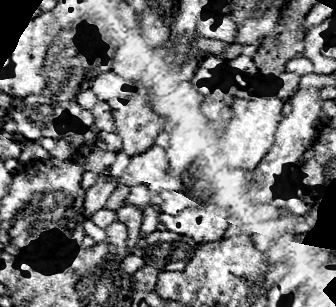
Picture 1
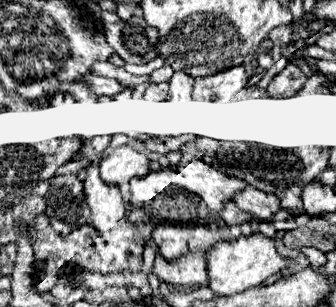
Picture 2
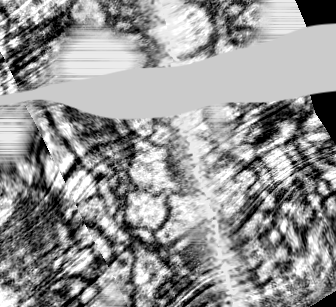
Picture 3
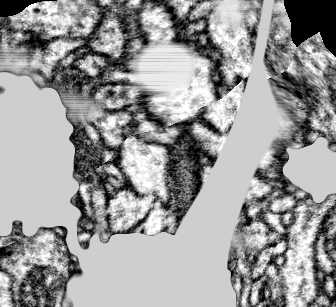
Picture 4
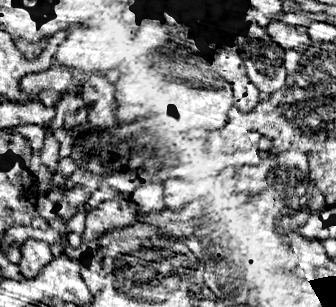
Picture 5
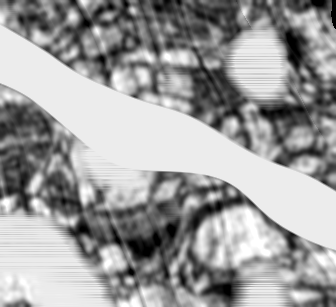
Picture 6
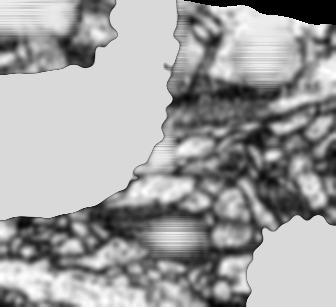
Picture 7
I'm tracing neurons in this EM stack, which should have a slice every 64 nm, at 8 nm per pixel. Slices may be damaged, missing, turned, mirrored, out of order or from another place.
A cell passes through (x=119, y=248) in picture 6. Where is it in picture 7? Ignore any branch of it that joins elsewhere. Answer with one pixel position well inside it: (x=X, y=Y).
(x=120, y=250)

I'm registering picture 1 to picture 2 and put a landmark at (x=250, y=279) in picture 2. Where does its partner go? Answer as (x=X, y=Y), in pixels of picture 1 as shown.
(x=270, y=128)

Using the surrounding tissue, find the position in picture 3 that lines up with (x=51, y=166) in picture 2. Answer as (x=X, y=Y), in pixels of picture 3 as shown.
(x=167, y=279)

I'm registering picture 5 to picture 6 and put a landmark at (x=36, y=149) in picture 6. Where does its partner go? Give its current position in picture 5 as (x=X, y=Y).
(x=301, y=92)

